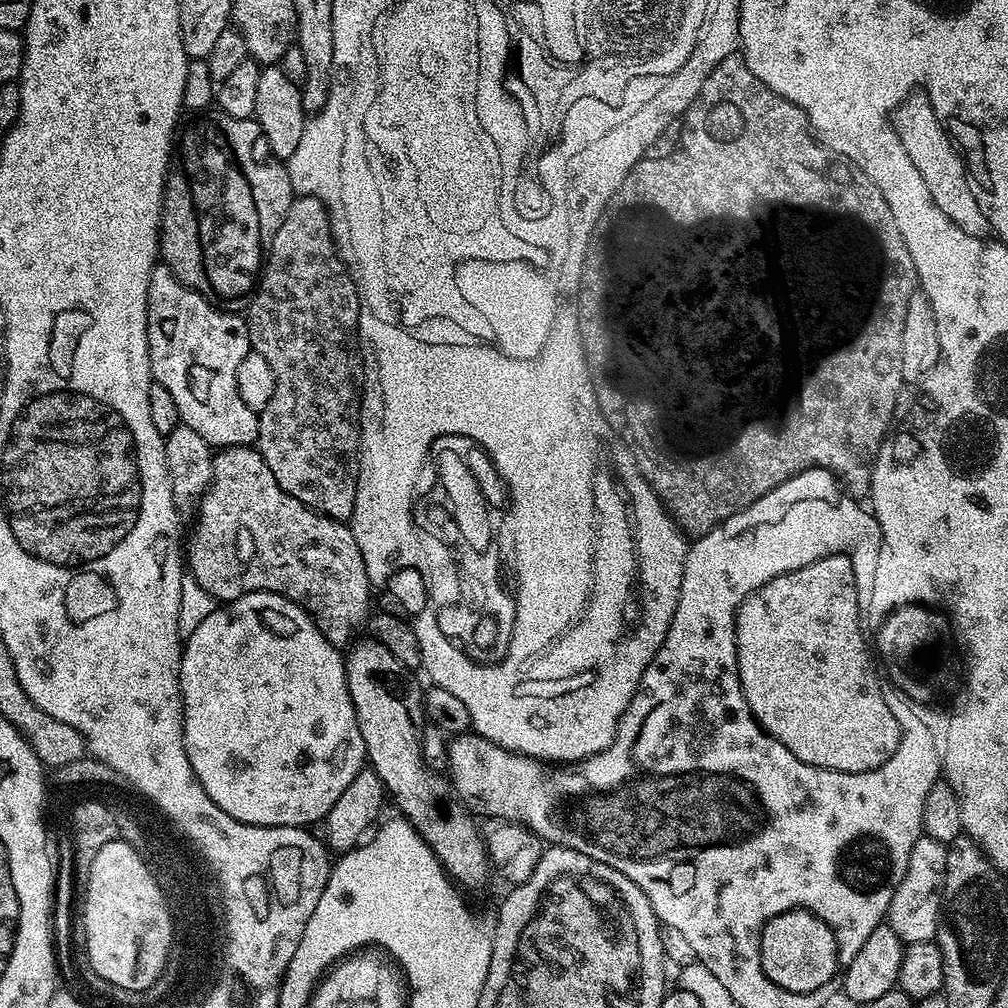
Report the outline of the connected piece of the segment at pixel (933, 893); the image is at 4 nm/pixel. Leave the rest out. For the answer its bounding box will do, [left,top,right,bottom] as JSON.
[886,835,949,945]

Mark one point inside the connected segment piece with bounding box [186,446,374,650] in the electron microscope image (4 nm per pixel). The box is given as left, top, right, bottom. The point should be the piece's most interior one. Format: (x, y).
(250, 536)

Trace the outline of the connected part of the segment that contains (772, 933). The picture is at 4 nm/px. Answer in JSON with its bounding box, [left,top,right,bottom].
[760,906,842,995]

